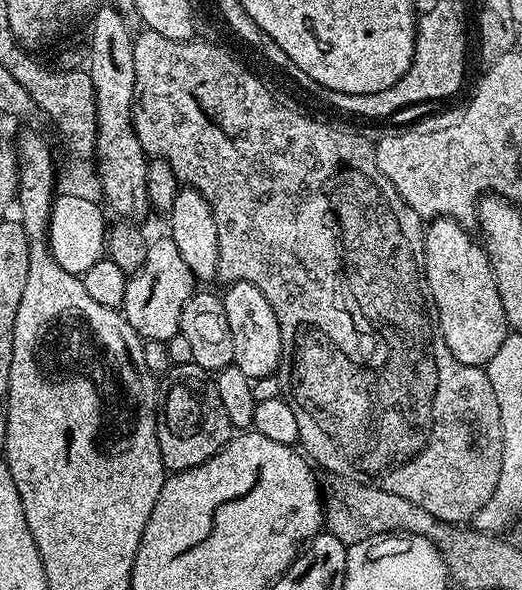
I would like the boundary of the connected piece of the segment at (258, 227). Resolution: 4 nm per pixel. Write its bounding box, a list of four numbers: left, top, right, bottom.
[132,29,502,524]

